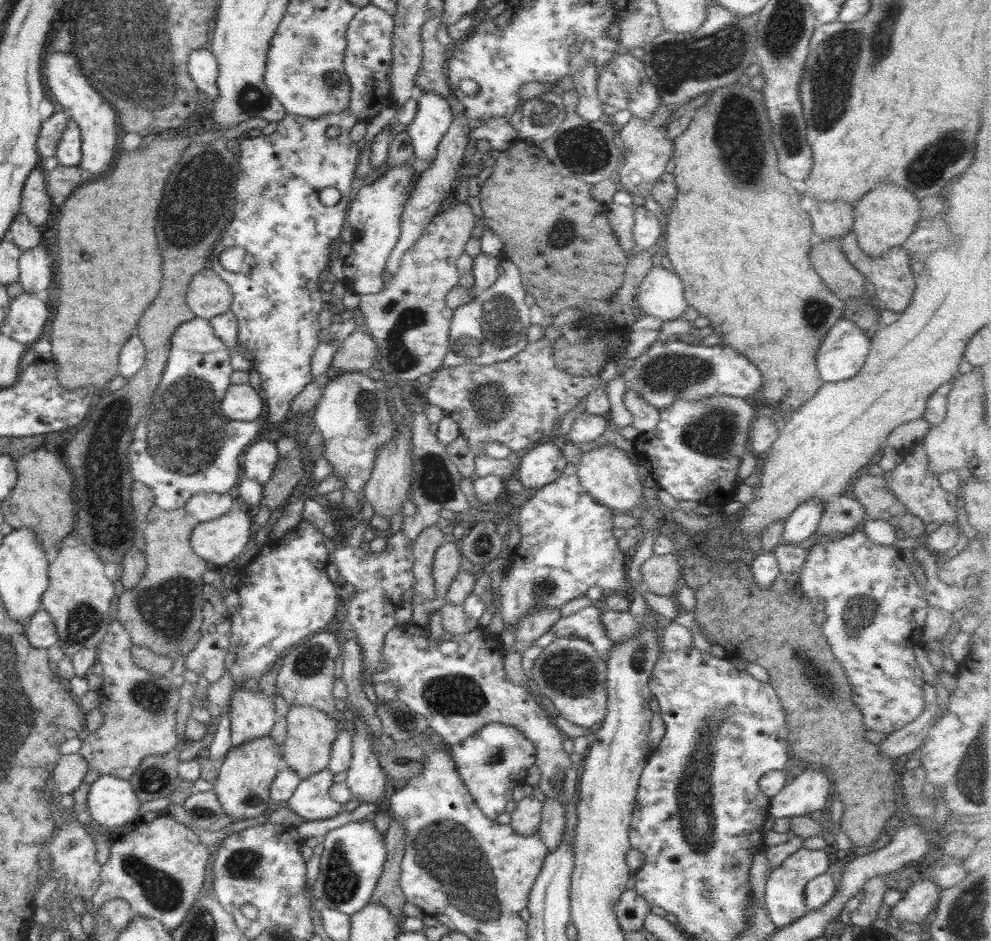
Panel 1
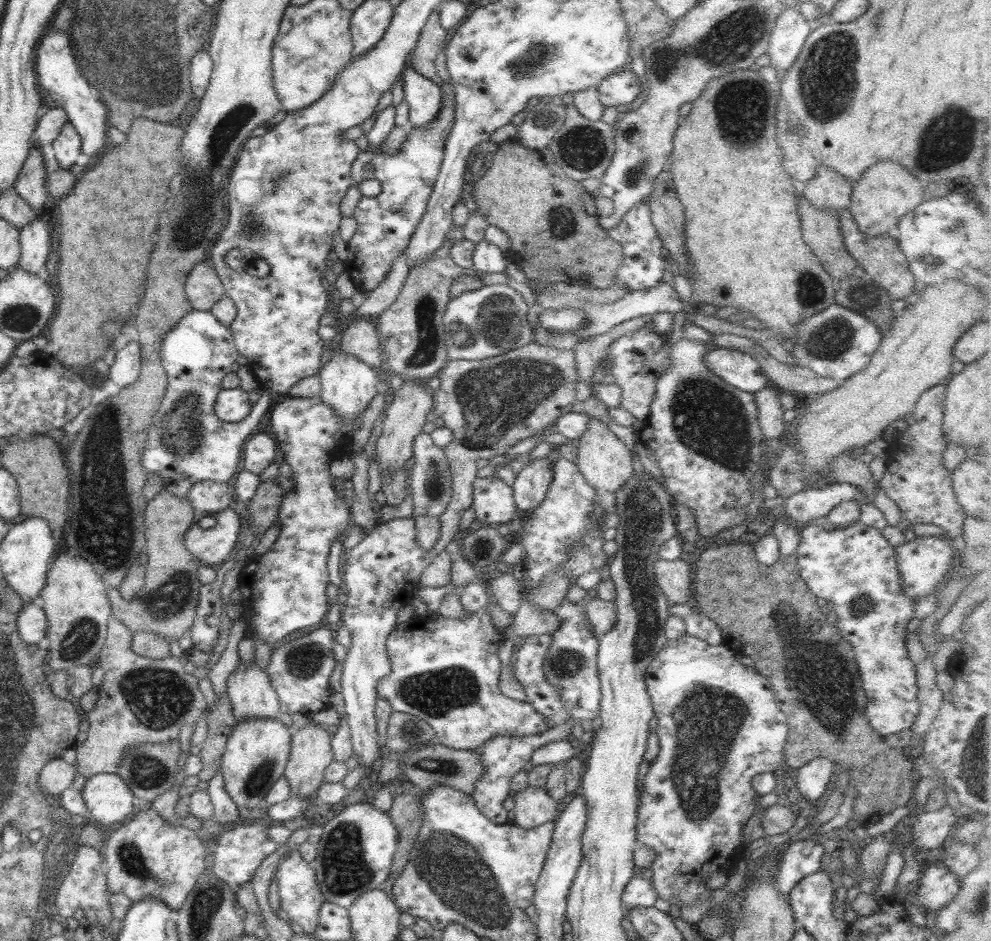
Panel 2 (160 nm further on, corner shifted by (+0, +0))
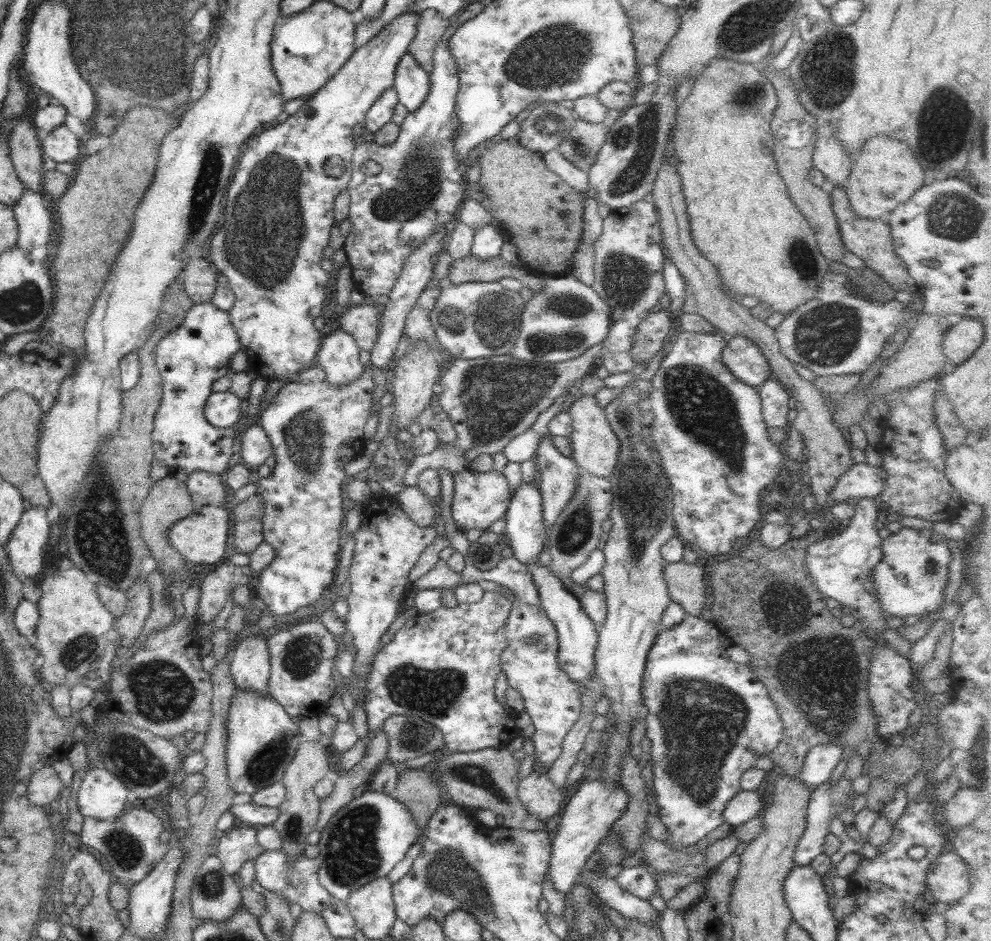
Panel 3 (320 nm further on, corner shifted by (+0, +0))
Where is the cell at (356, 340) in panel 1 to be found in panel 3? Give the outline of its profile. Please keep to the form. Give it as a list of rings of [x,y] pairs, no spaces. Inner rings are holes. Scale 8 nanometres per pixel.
[[[366,299],[343,309],[340,326],[354,337],[360,349],[370,352],[379,335],[381,308]]]

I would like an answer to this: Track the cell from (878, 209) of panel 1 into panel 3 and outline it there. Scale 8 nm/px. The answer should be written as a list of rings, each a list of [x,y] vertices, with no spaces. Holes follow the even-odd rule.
[[[888,136],[870,138],[854,160],[844,192],[854,212],[870,220],[885,220],[886,216],[904,200],[912,198],[924,185],[924,170],[912,156],[912,150]]]

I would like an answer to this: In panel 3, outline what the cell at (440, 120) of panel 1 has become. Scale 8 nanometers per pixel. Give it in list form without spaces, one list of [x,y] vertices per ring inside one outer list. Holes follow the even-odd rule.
[[[408,51],[397,62],[393,87],[399,103],[403,104],[408,112],[416,112],[425,96],[428,96],[431,87],[429,74]]]

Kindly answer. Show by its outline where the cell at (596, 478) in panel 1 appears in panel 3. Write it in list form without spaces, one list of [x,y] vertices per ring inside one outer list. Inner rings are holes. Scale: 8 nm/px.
[[[582,396],[567,411],[574,430],[568,436],[573,450],[571,458],[582,470],[594,476],[608,478],[614,472],[622,440],[618,440],[612,432],[604,409],[600,408],[594,397]]]

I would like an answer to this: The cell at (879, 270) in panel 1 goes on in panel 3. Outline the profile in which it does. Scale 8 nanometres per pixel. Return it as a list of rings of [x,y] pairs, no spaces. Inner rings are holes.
[[[833,188],[830,193],[832,210],[838,221],[840,236],[847,251],[864,261],[867,268],[878,273],[894,290],[906,290],[916,293],[919,288],[908,272],[906,264],[895,254],[890,225],[885,220],[870,220],[857,215],[850,204],[843,188]]]

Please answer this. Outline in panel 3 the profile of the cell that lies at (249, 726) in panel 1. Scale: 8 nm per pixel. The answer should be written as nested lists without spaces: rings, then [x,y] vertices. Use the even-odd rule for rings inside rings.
[[[258,633],[244,634],[231,653],[230,676],[236,687],[269,696],[269,661],[267,640]]]

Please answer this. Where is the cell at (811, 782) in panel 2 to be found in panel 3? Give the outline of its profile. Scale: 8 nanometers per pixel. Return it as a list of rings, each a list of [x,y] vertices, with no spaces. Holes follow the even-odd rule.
[[[822,744],[807,752],[801,768],[801,778],[809,789],[824,784],[832,776],[842,758],[843,748],[834,744]]]

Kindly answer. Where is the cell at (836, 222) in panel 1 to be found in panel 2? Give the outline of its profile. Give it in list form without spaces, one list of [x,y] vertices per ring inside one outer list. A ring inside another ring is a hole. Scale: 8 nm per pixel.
[[[819,161],[816,176],[808,183],[800,186],[800,192],[816,208],[834,208],[834,210],[846,210],[850,206],[850,192],[852,186],[840,178],[838,172]]]

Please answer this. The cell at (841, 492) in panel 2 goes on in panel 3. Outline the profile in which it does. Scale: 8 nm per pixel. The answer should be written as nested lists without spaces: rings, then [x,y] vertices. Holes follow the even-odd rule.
[[[867,462],[852,465],[839,476],[836,486],[830,493],[829,504],[846,502],[848,498],[877,499],[883,491],[885,477],[886,472],[882,467]]]

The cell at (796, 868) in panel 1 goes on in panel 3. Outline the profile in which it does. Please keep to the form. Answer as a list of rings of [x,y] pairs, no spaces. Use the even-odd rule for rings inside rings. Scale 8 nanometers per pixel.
[[[845,777],[838,778],[834,784],[828,780],[811,789],[806,828],[793,854],[794,867],[808,866],[818,854],[823,853],[824,838],[828,836],[831,820],[839,817],[846,808],[849,792],[854,793],[854,797],[858,795],[853,781]]]

